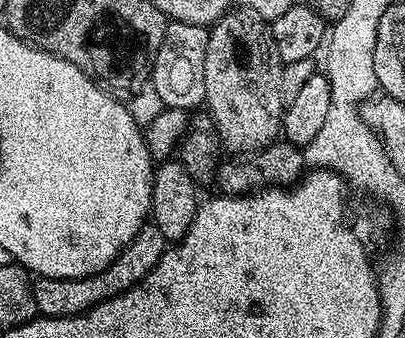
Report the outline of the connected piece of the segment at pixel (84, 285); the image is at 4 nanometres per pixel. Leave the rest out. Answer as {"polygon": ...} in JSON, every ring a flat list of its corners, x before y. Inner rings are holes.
{"polygon":[[143,225,136,233,134,240,100,273,89,275,83,279,57,279,56,277,38,277,33,280,34,296,38,306,38,315,55,319,56,317,72,317,91,311,96,305,108,301,139,283,160,261,160,257,168,249,168,240,160,229,152,225]]}

